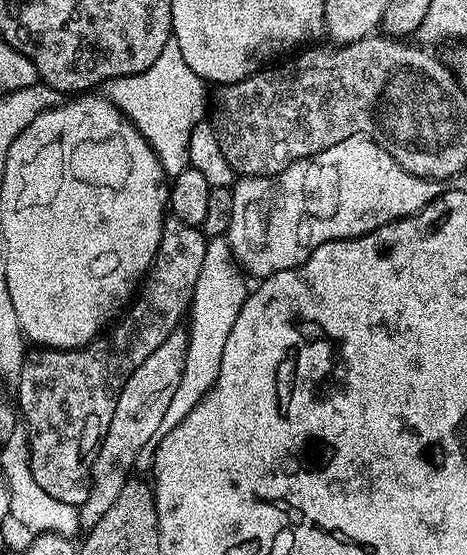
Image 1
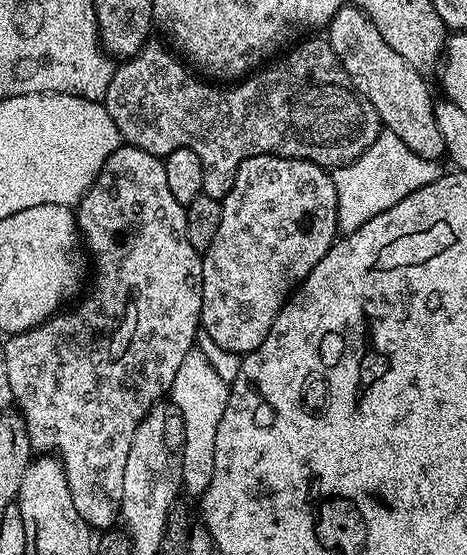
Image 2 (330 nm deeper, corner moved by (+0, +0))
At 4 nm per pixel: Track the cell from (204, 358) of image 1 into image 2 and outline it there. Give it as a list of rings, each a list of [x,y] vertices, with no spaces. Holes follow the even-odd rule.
[[[193,350],[182,358],[178,374],[174,374],[170,403],[182,418],[184,427],[184,445],[180,448],[180,471],[189,466],[200,469],[202,466],[214,466],[214,438],[218,438],[218,422],[226,414],[230,384],[220,377],[220,372],[208,361],[208,356],[199,350]]]

